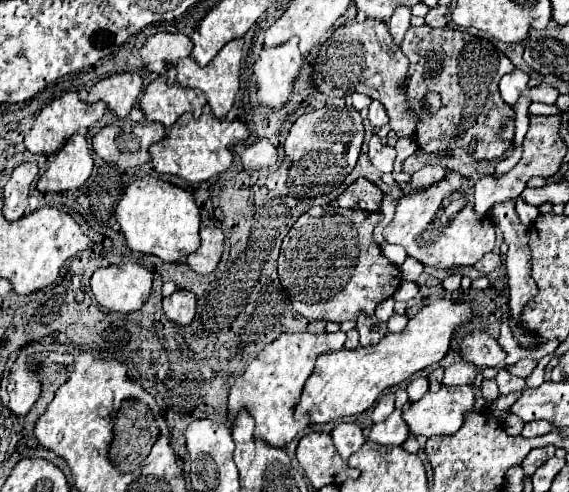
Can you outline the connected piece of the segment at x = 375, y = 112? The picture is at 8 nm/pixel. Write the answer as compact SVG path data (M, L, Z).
M374 100L374 102L370 104L370 114L368 114L368 118L370 118L372 126L378 126L378 128L390 122L390 118L388 118L388 114L386 114L386 108L384 108L384 104L382 104L382 102L378 102L378 100Z

